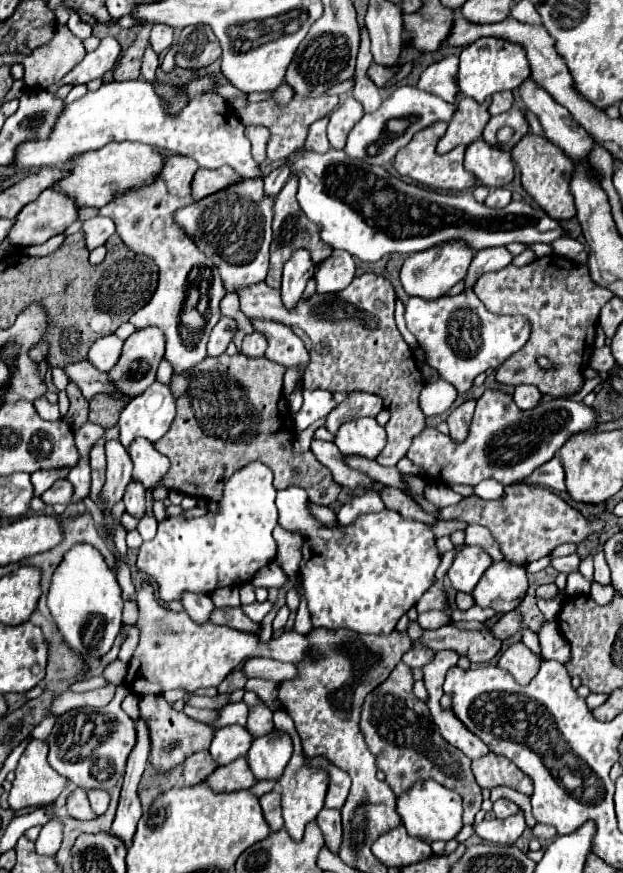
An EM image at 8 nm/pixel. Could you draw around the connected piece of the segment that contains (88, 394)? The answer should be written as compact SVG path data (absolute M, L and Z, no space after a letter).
M76 361L66 365L66 377L74 381L86 399L92 399L96 393L112 393L112 385L108 383L108 375L94 369L88 361Z

